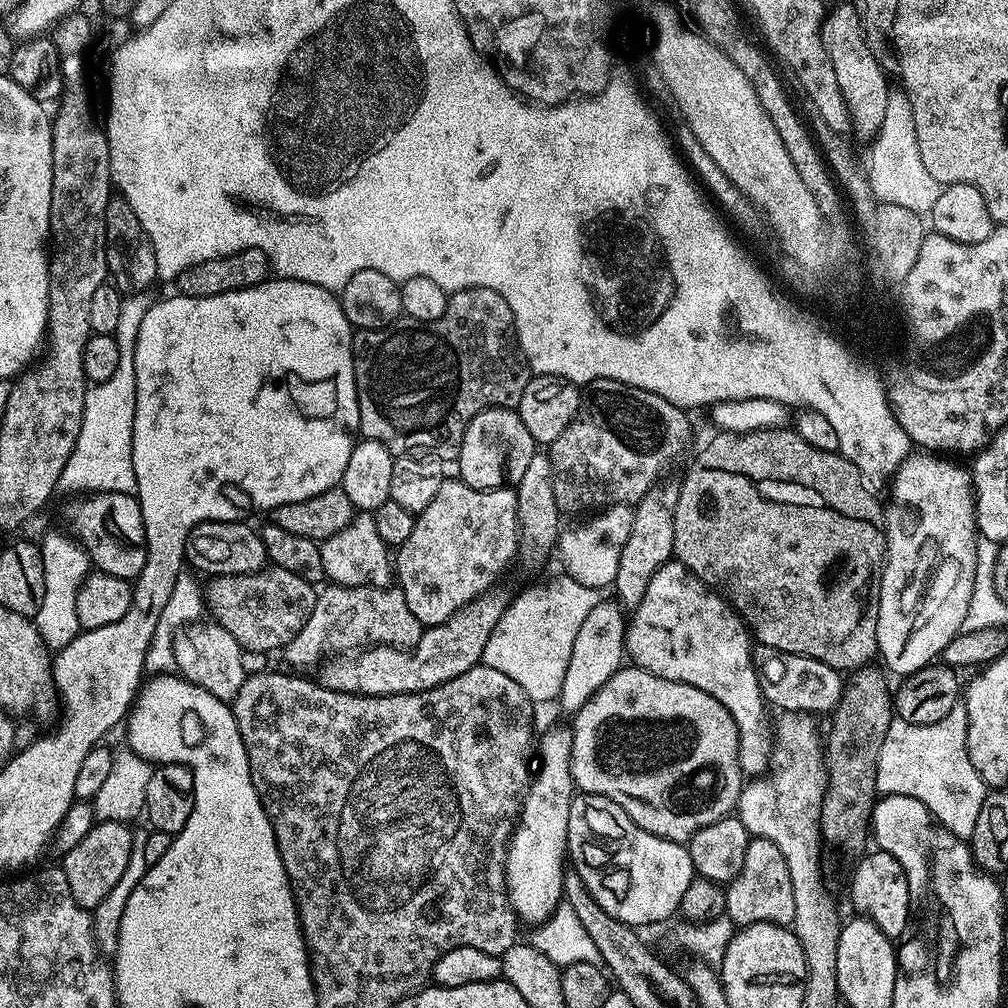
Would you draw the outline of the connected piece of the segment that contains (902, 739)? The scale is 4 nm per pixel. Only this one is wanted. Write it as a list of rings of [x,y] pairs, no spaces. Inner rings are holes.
[[[963,702],[956,704],[946,718],[938,722],[930,722],[930,726],[918,726],[914,722],[906,722],[893,718],[886,730],[886,738],[882,742],[882,750],[878,750],[876,763],[876,791],[885,796],[913,796],[928,808],[928,813],[937,824],[950,830],[961,838],[970,838],[974,834],[974,826],[978,823],[978,813],[982,811],[982,802],[986,785],[980,772],[974,770],[974,762],[970,762],[966,734],[968,733],[968,715]]]

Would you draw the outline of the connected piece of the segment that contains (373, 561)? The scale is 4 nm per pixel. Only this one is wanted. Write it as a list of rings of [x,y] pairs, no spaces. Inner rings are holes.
[[[371,514],[353,515],[346,530],[338,530],[338,534],[319,541],[319,545],[324,574],[332,584],[347,588],[387,588],[393,583],[394,560],[390,555],[390,546],[382,542]]]

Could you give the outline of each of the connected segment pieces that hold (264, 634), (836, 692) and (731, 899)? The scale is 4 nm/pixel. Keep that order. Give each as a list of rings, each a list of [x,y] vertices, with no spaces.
[[[276,565],[254,575],[213,577],[209,583],[206,600],[218,608],[216,622],[239,642],[243,651],[249,652],[271,653],[283,649],[302,630],[318,595],[315,585]]]
[[[760,644],[755,649],[754,659],[763,680],[760,689],[765,701],[773,709],[780,708],[781,713],[817,714],[816,712],[824,712],[828,714],[838,706],[840,696],[844,693],[845,681],[841,673],[835,668],[826,666],[826,662],[774,650],[765,644]]]
[[[759,838],[749,839],[741,872],[727,885],[726,915],[733,925],[782,924],[791,925],[794,918],[794,882],[790,882],[790,866],[774,842]]]

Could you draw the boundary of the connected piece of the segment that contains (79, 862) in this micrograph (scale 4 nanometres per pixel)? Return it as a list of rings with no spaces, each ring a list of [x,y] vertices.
[[[99,821],[90,830],[90,834],[86,834],[82,842],[78,842],[78,846],[63,853],[62,867],[66,882],[70,882],[70,894],[74,894],[74,902],[78,902],[78,906],[95,910],[98,902],[102,902],[102,898],[106,898],[106,894],[114,890],[118,878],[122,878],[126,870],[126,862],[130,862],[134,854],[130,829],[132,828],[127,823]]]

